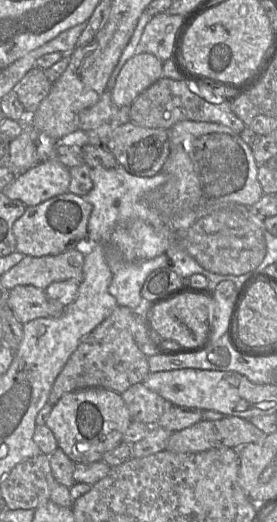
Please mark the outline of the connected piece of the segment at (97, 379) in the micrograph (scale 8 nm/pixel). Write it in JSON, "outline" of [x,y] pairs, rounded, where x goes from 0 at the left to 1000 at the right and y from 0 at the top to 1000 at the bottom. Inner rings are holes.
{"outline":[[[422,586],[379,613],[292,649],[202,722],[173,774],[199,776],[238,753],[321,743],[368,743],[440,755],[477,738],[527,726],[538,716],[531,684],[484,655],[480,605],[473,592]]]}

